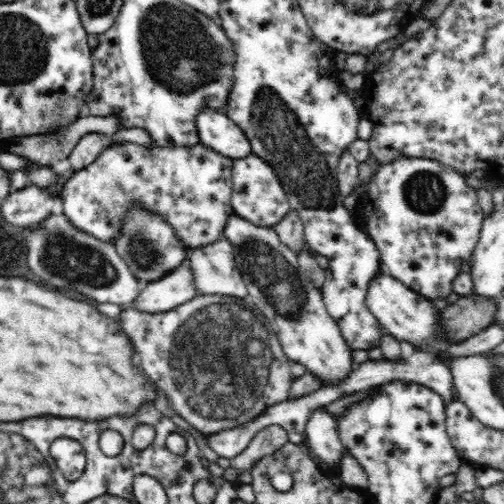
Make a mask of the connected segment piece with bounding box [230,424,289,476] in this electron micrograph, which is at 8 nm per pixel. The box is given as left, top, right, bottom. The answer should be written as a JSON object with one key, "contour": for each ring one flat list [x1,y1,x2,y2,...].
{"contour":[[271,424,259,430,250,445,239,456,230,459,232,467,238,470,238,476,245,470,251,470,260,459,274,454,289,442,288,432,278,424]]}

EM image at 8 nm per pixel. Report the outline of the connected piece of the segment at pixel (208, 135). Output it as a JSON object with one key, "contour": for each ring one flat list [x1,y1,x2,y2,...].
{"contour":[[203,109,196,117,196,129,201,144,222,156,238,160,253,153,248,137,228,118,225,110]]}

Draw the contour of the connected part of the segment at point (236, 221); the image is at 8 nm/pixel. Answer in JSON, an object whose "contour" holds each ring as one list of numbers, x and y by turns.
{"contour":[[235,213,228,215,222,234,231,242,236,266,242,274,254,306,261,312,266,326,276,334,286,357,304,365,306,373,320,378,324,386,332,386,346,380,357,366,352,360,352,349,346,345,336,321,328,315,321,289,317,289,301,269,298,256,282,244,273,228,256,226]]}

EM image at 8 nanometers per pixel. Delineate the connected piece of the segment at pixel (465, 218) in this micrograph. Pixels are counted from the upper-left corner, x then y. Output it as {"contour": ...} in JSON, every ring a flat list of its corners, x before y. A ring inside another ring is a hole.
{"contour":[[400,157,394,159,392,162,378,166,370,182,367,184,366,198,362,200,359,208,362,209,362,214,366,216,366,233,374,241,374,244,378,249,381,272,392,275,394,278,402,281,410,290,432,300,435,298,445,298,453,292,453,278,456,278,456,275,461,273,461,263,464,260,468,261,472,256,485,218,485,214,482,212,480,205,478,205,478,199,476,198,475,182,473,182,469,177,456,172,452,167,448,167,441,162,427,158]]}

